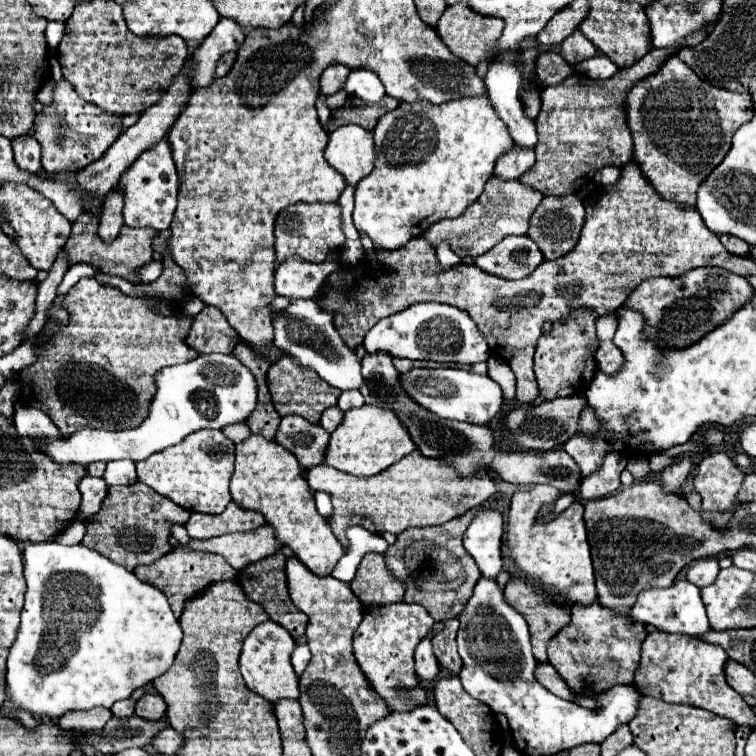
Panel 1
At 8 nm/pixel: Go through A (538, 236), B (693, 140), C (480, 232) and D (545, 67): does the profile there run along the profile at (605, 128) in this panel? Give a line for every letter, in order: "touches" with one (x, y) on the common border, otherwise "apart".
A: touches (560, 196)
B: touches (626, 99)
C: touches (531, 187)
D: touches (558, 83)

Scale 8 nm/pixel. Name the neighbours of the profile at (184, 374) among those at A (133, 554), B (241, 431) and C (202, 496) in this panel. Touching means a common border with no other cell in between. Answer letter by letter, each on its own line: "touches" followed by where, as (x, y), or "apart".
A: touches (124, 485)
B: touches (233, 424)
C: touches (170, 447)

